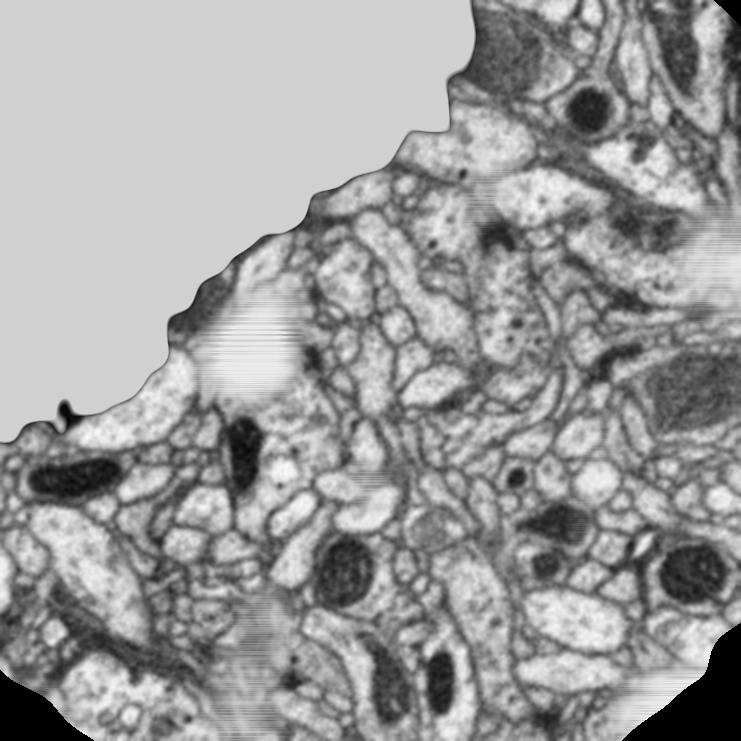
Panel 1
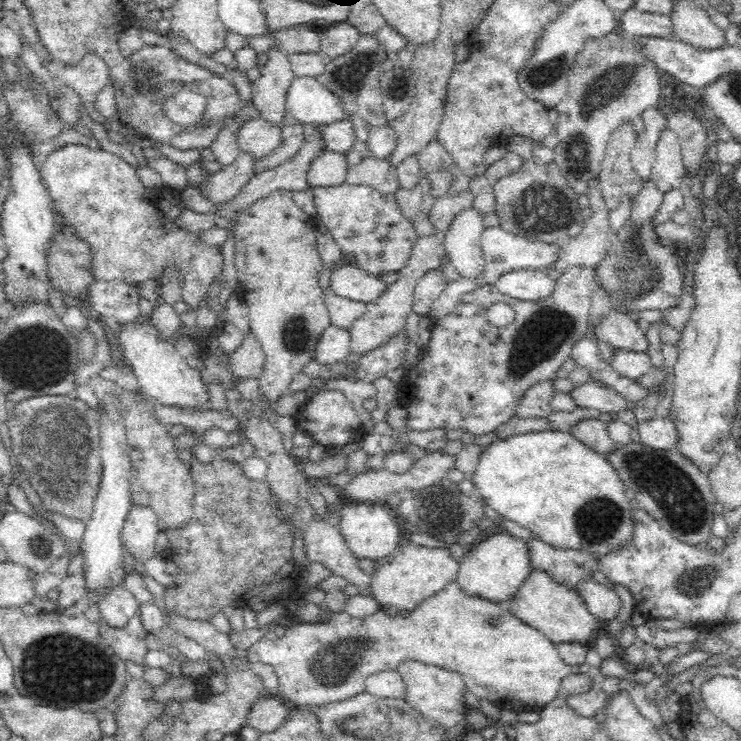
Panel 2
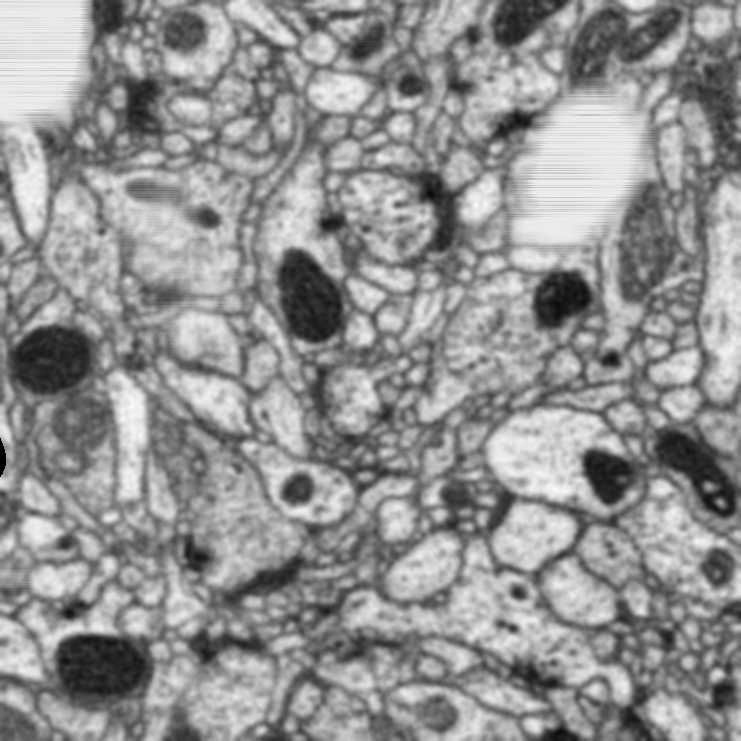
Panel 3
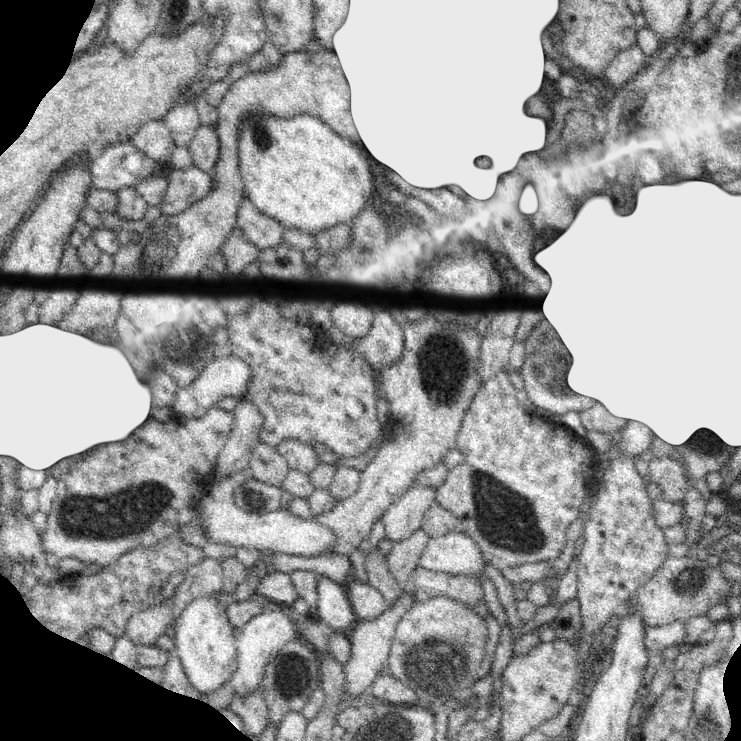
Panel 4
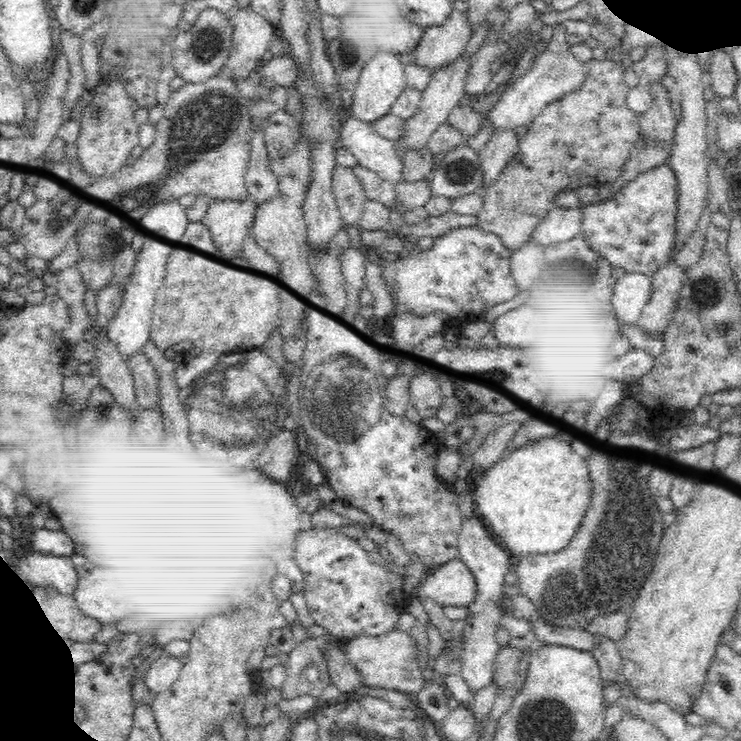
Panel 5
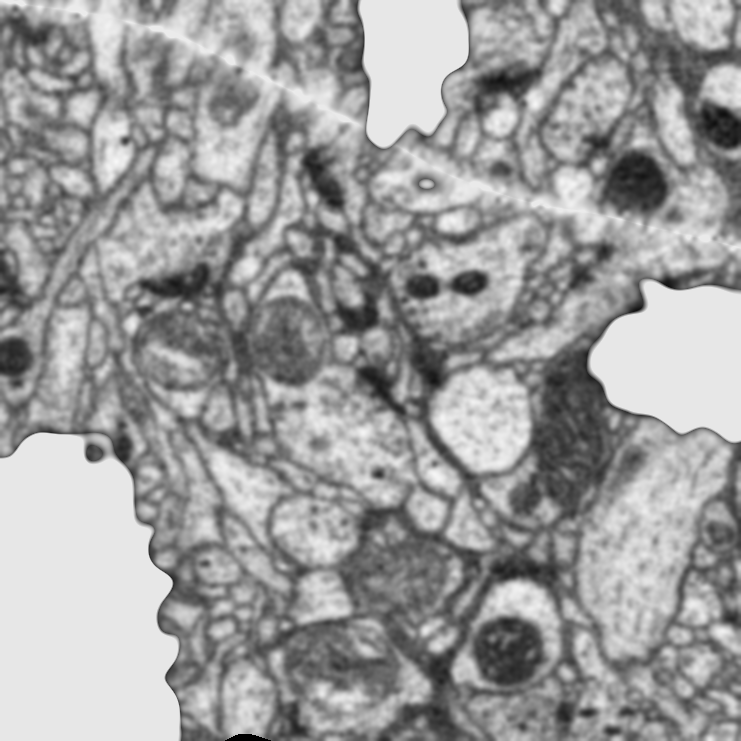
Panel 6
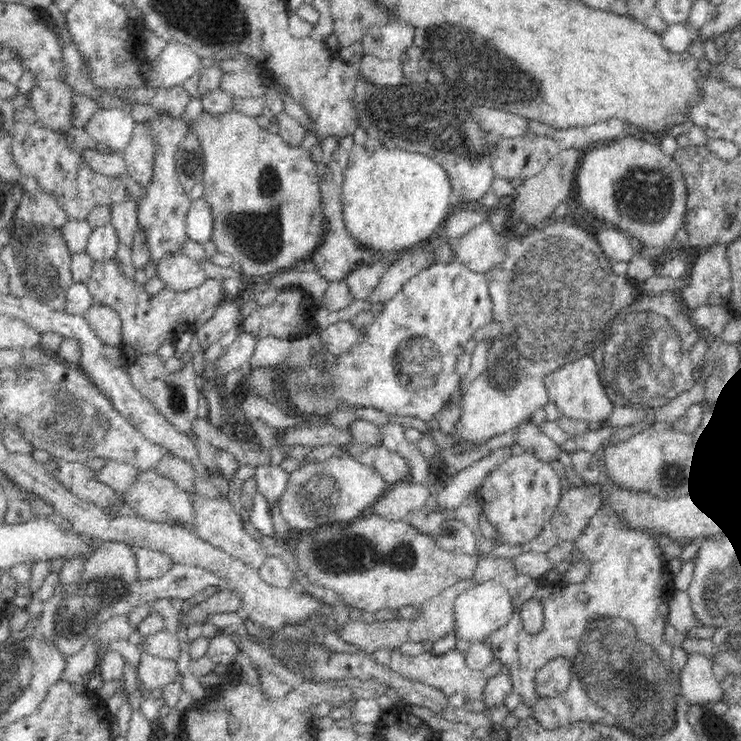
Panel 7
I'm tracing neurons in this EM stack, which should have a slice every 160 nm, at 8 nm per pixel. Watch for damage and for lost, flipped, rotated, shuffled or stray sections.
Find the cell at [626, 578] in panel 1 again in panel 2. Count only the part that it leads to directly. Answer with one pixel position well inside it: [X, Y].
[365, 17]

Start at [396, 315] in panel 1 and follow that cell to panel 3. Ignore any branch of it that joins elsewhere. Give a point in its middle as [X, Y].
[361, 332]

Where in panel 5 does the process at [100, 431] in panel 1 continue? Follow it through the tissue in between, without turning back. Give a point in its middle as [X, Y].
[536, 496]

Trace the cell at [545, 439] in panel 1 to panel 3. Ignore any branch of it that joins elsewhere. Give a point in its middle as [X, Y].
[344, 154]

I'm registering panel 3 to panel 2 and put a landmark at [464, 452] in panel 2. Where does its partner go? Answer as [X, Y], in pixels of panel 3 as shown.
[485, 433]

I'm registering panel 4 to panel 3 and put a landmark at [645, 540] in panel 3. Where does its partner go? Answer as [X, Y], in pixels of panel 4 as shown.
[254, 30]

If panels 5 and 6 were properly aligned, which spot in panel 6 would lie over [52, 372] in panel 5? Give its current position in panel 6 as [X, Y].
[1, 316]

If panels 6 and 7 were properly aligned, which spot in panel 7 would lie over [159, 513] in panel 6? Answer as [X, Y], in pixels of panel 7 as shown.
[472, 529]

